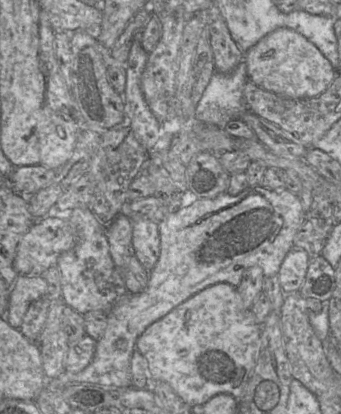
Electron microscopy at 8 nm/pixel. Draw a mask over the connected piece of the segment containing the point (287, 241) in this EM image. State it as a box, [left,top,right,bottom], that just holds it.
[44,185,307,391]

